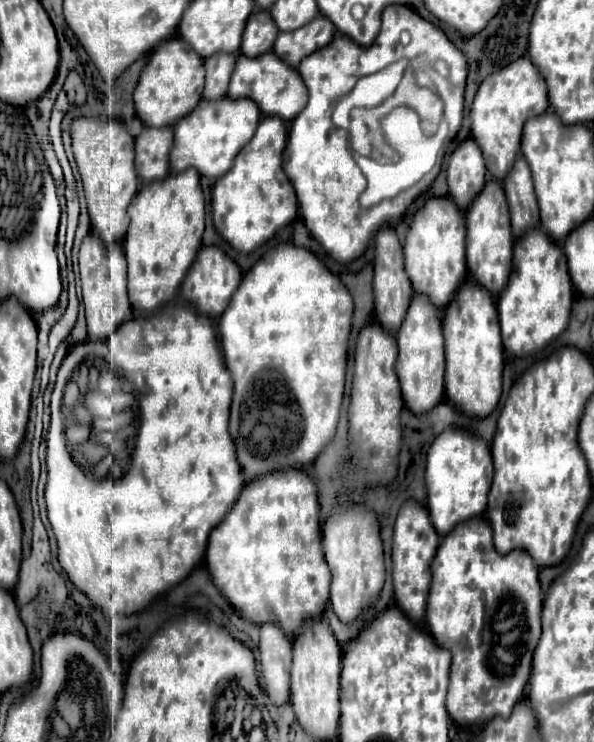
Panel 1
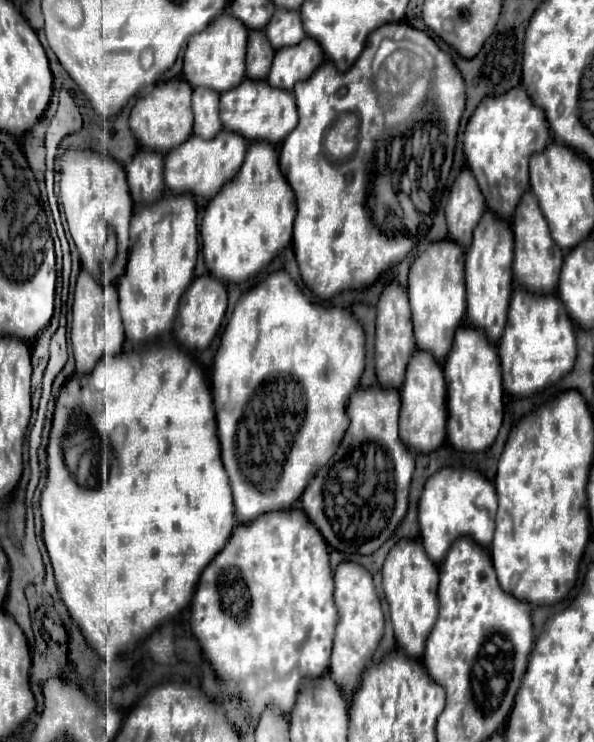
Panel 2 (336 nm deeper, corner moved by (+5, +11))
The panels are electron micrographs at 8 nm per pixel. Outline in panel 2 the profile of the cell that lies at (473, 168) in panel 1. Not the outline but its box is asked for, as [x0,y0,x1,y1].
[445,168,485,248]

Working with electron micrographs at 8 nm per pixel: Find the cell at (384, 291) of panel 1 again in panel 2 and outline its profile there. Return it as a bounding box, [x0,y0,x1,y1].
[375,282,415,388]

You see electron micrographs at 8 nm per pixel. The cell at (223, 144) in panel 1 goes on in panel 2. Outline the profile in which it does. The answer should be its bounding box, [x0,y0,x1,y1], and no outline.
[165,130,247,200]

